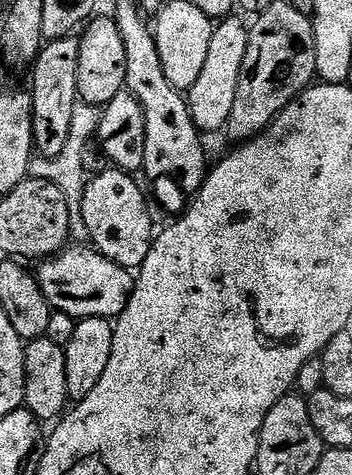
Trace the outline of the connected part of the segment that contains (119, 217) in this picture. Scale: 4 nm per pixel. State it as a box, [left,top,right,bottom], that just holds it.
[83,167,153,270]

